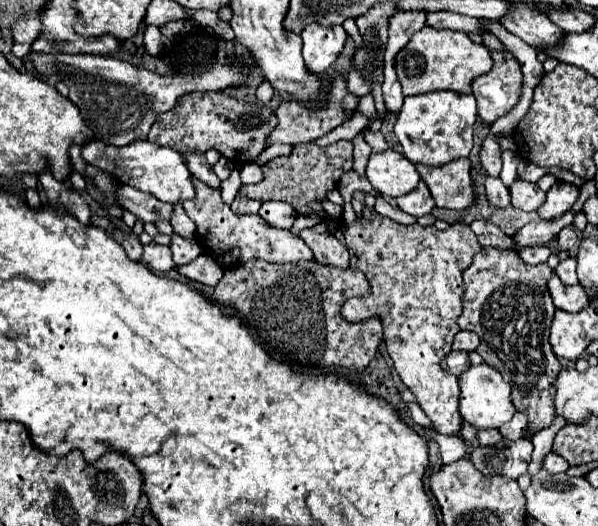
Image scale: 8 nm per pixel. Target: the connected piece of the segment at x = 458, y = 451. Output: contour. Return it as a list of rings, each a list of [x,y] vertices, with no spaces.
[[[424,428],[424,430],[428,436],[437,441],[439,453],[441,453],[441,459],[443,459],[445,465],[467,455],[467,445],[461,437],[457,437],[457,435],[439,435],[434,429]]]

